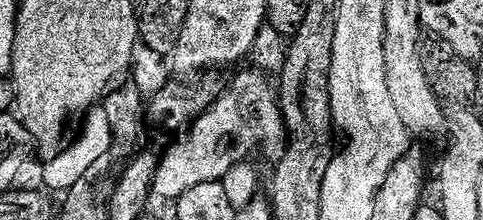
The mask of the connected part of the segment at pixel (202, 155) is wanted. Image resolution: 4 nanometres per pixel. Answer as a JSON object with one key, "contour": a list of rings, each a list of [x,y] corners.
{"contour":[[[261,70],[250,71],[239,73],[230,84],[228,81],[220,98],[202,116],[192,121],[191,127],[184,133],[186,136],[182,140],[175,141],[169,149],[164,149],[157,167],[157,177],[153,183],[153,196],[156,199],[176,202],[183,194],[187,194],[187,190],[191,190],[195,186],[203,186],[203,182],[220,182],[227,174],[227,170],[231,170],[231,166],[246,163],[252,157],[249,155],[256,148],[262,148],[270,156],[270,161],[273,162],[280,160],[281,156],[284,155],[287,133],[285,119],[281,113],[278,89],[265,72]]]}

